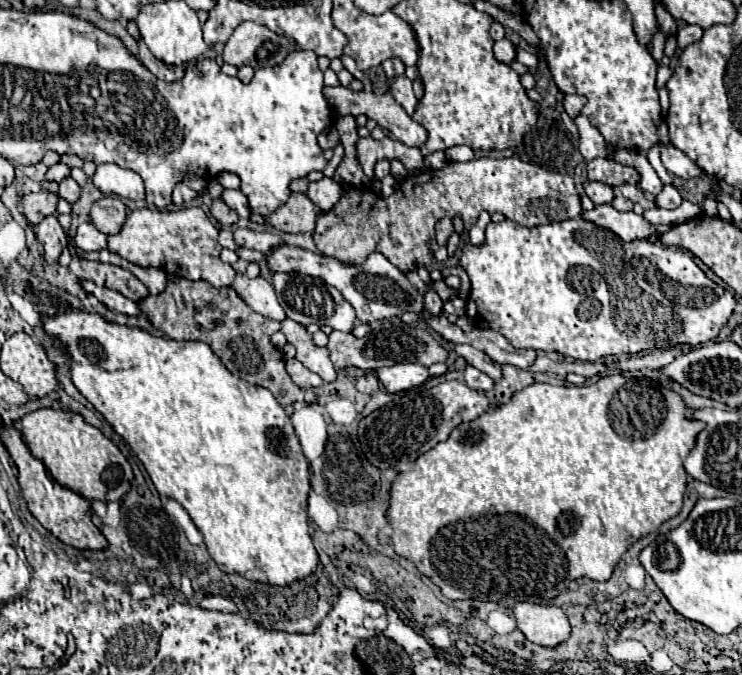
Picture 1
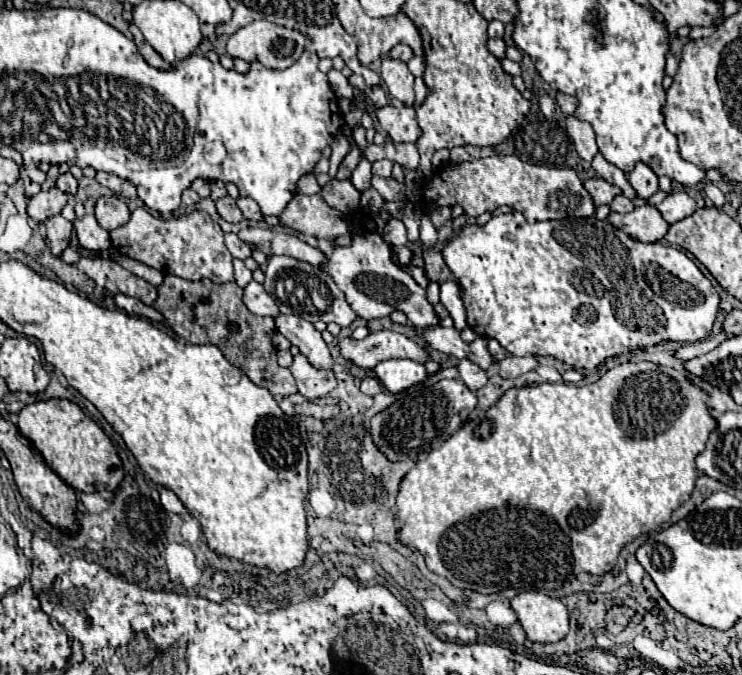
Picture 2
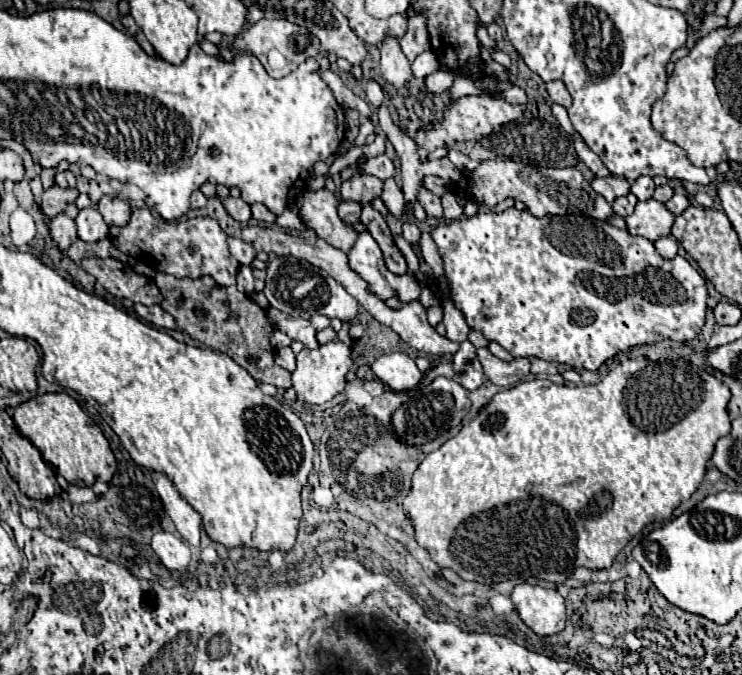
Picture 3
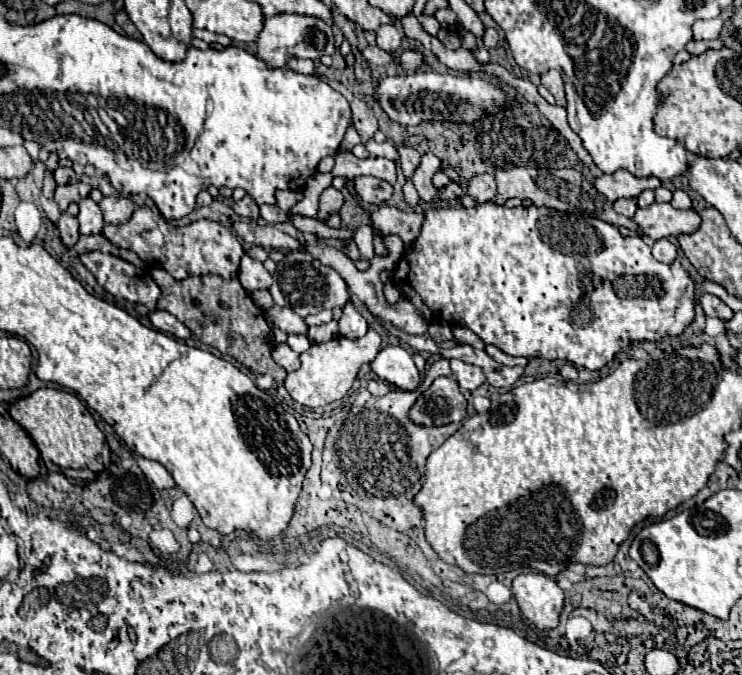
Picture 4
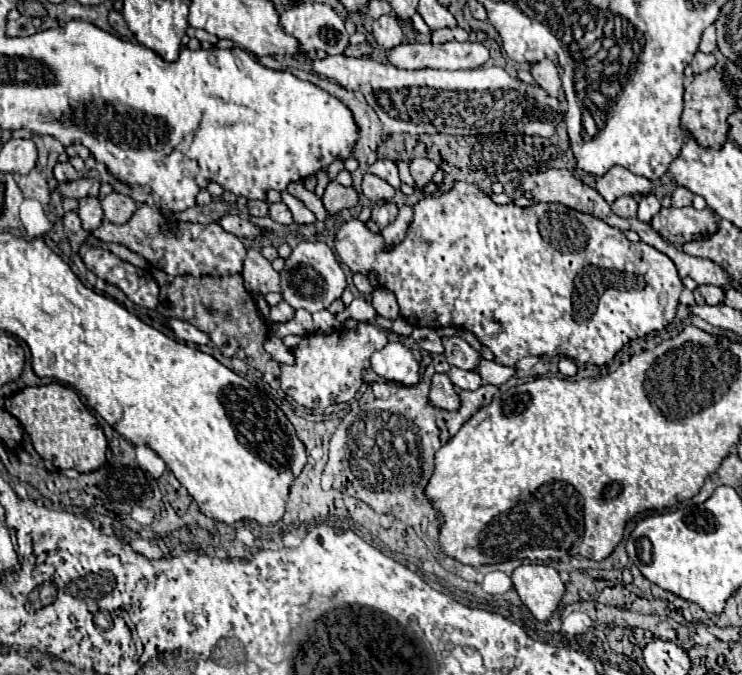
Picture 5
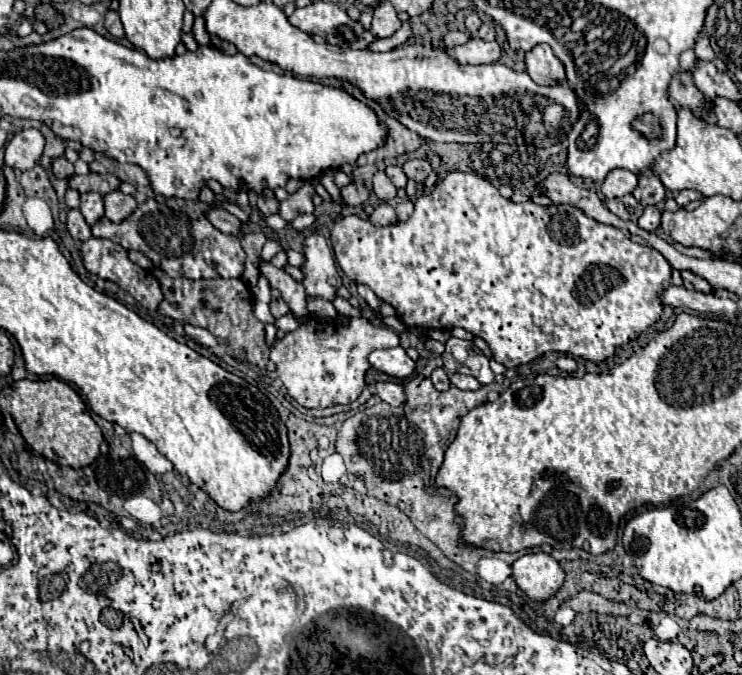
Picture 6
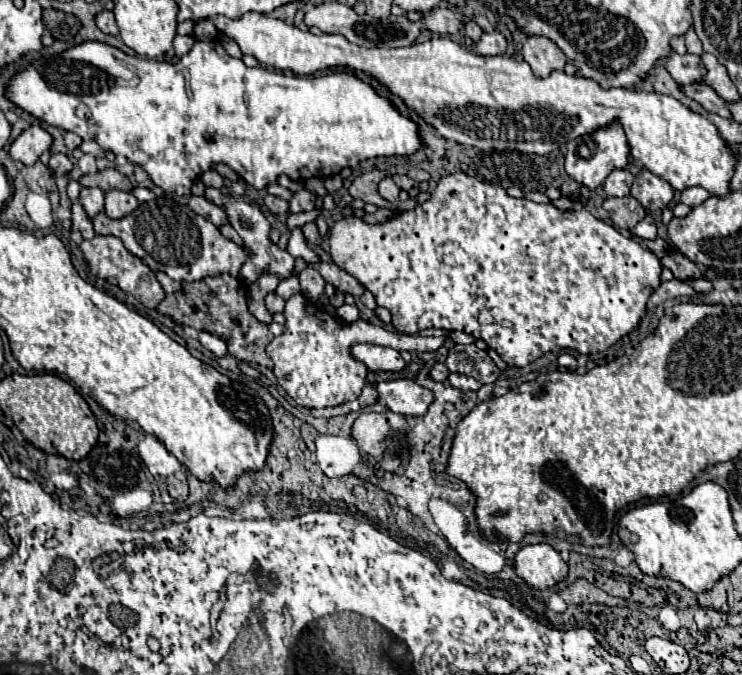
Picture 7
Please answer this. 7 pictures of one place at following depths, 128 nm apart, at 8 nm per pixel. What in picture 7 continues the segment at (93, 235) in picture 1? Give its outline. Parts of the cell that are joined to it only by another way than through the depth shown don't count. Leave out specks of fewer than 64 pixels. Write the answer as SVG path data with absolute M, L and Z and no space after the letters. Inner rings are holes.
M82 188L78 200L90 218L104 210L104 192L100 188Z

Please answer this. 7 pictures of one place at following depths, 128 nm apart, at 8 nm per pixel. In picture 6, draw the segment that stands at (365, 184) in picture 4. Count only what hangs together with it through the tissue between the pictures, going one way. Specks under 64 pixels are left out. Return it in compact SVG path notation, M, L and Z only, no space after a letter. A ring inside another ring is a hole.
M378 172L374 176L374 194L384 202L390 202L390 200L396 198L396 188L394 188L394 184L388 180L388 176L384 172Z

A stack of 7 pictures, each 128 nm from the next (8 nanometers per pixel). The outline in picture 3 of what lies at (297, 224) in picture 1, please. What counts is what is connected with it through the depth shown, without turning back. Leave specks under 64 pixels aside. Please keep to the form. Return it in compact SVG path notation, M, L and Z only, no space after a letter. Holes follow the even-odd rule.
M326 188L316 192L304 192L296 198L296 206L300 210L302 222L308 228L312 228L318 234L318 238L344 252L352 250L358 234L352 230L350 224L344 224L338 218L338 198L334 192Z

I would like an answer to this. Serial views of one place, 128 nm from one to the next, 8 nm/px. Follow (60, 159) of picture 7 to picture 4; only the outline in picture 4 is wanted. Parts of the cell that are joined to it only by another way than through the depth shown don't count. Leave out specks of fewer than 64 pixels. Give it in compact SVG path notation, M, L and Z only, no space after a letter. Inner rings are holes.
M58 166L54 170L54 178L56 178L56 184L72 184L72 182L78 182L78 176L74 174L72 168L62 168Z

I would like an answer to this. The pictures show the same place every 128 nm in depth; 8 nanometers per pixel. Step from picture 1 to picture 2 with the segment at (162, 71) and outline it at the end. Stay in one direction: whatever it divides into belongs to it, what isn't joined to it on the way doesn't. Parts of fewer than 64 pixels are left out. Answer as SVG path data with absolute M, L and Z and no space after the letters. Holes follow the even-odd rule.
M130 22L130 32L134 34L134 42L136 42L136 46L138 46L138 52L144 56L144 60L146 60L150 66L160 68L160 70L168 70L168 68L170 68L170 64L164 62L162 56L160 56L160 54L158 54L158 52L144 40L142 32L138 30L138 26L136 26L134 22Z

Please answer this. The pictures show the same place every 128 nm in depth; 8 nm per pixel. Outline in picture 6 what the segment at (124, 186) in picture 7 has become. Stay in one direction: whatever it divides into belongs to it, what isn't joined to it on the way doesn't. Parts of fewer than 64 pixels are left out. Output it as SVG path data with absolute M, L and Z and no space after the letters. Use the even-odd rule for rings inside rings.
M90 172L86 176L72 176L68 184L70 184L70 188L76 188L78 192L96 190L100 194L108 194L112 190L118 190L118 186L122 182L114 174L94 174L94 172Z

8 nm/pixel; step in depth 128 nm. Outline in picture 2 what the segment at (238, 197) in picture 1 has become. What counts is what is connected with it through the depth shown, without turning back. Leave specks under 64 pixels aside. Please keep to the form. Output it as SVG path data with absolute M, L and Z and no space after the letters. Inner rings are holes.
M238 198L236 202L238 202L242 214L244 214L248 220L256 220L256 222L258 222L258 220L264 218L262 212L260 212L260 206L258 206L252 198Z

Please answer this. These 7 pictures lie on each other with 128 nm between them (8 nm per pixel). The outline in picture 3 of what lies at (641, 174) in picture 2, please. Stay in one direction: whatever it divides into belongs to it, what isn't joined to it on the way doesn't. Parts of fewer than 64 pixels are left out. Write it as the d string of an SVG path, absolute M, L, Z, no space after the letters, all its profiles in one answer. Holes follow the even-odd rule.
M642 176L640 180L632 182L632 194L638 198L638 200L650 200L652 194L654 194L654 182L650 176Z

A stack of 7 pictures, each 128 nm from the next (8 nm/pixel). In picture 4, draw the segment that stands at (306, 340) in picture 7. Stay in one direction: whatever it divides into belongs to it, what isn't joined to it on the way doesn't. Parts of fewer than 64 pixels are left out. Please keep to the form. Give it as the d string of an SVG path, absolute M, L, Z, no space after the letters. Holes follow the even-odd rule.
M248 254L242 256L240 264L240 284L244 286L246 292L256 292L256 290L268 290L272 286L274 278L272 274L264 268L262 262L250 258ZM368 328L366 336L356 338L356 340L338 336L324 344L312 344L306 352L300 354L302 366L294 372L288 372L284 386L286 386L288 394L302 406L318 408L318 406L332 404L336 400L342 400L350 392L360 366L370 364L376 358L376 354L380 352L380 348L382 348L382 338L372 328Z

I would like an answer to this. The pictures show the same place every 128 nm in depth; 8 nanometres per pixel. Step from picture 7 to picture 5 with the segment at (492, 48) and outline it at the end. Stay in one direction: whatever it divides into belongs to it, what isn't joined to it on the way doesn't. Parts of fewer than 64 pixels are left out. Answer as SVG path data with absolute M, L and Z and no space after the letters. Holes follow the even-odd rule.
M414 42L400 44L388 50L388 60L398 68L416 70L416 68L478 68L486 64L490 58L490 50L482 42Z

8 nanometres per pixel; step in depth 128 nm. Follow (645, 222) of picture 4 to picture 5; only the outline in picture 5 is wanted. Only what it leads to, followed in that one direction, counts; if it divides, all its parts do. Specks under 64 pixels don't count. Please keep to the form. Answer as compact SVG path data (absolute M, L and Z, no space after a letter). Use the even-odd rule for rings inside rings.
M662 208L650 222L650 226L660 232L660 236L672 244L686 244L692 240L702 240L718 232L718 216L710 210L688 208Z

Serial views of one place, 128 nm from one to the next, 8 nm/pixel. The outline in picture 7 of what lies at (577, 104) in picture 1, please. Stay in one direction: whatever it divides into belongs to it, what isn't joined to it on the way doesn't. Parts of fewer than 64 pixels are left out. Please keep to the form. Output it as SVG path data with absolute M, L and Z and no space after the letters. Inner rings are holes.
M528 36L524 42L524 60L536 76L548 76L552 70L564 70L566 54L548 36Z

